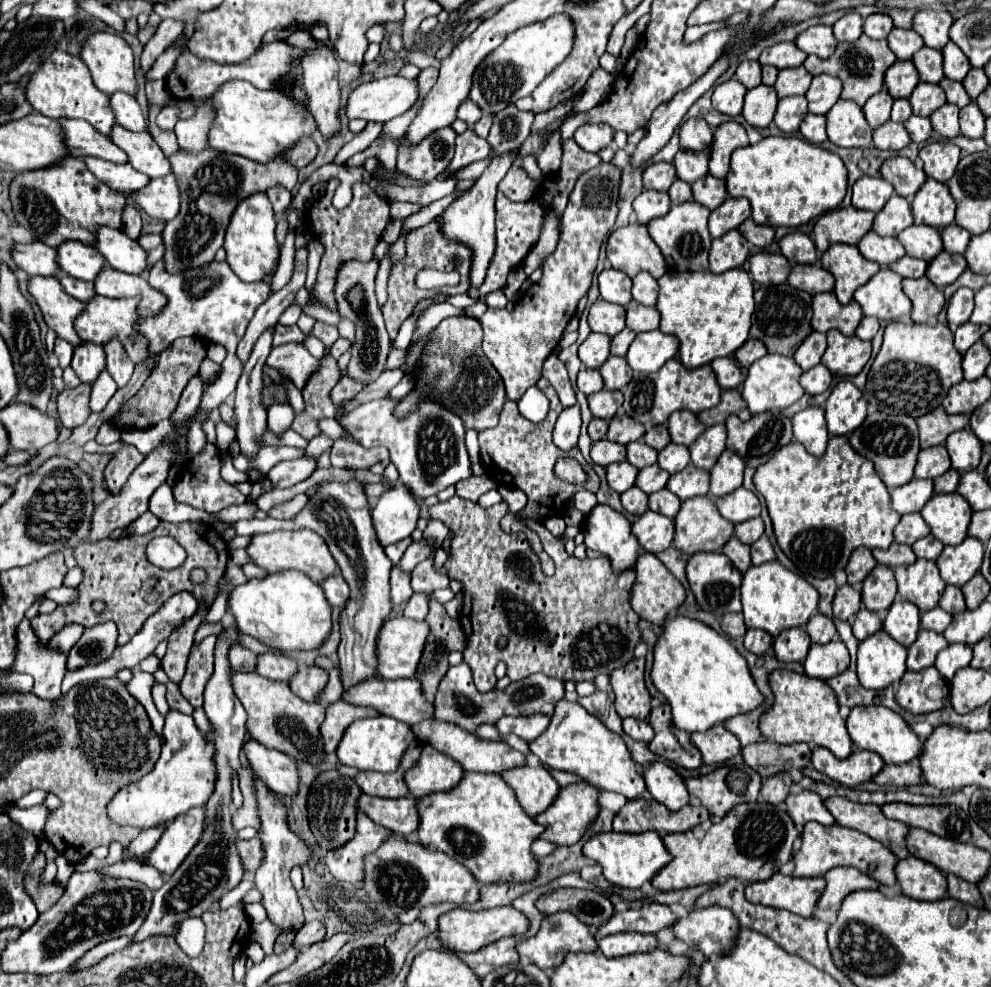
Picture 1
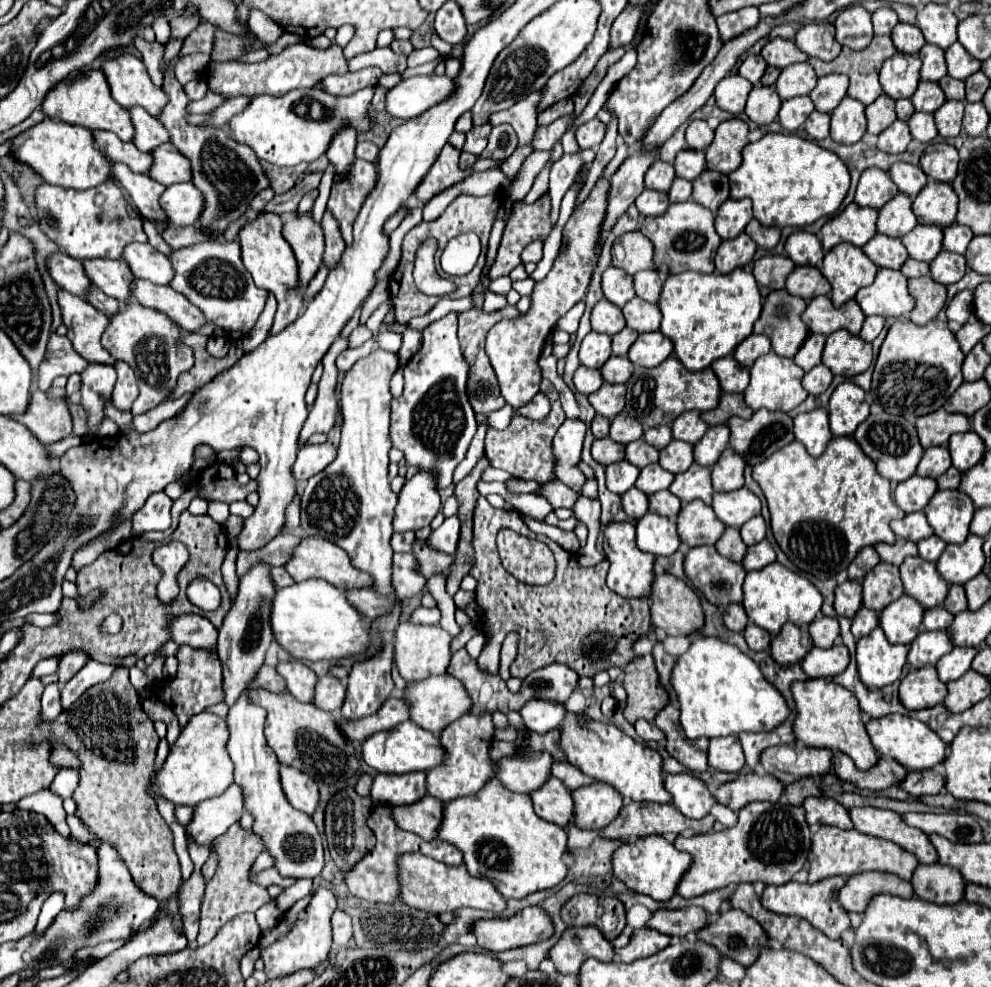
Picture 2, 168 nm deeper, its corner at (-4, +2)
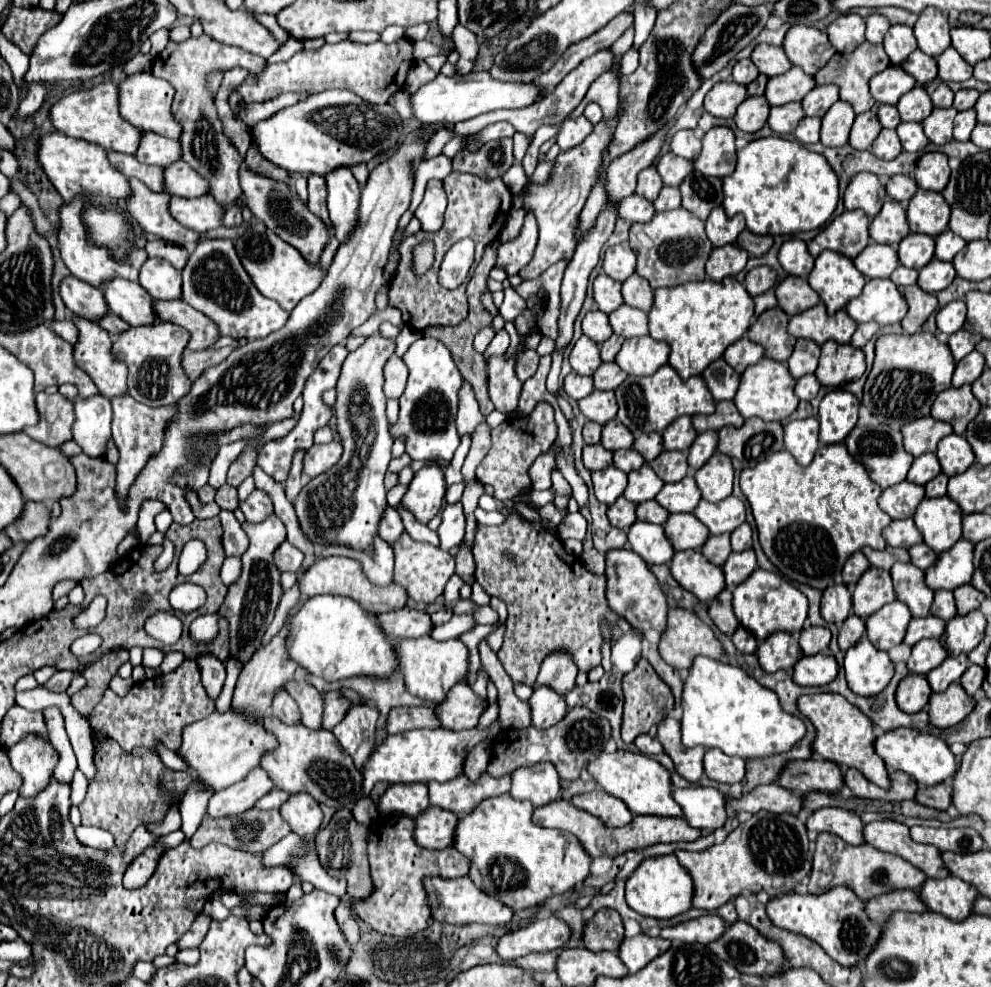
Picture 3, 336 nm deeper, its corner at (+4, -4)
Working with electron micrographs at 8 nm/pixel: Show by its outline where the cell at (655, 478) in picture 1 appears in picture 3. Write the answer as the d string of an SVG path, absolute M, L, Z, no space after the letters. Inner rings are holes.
M644 464L640 470L634 470L628 474L628 486L624 490L624 496L630 502L640 504L640 502L652 500L662 486L664 482L656 476L656 472L648 464Z

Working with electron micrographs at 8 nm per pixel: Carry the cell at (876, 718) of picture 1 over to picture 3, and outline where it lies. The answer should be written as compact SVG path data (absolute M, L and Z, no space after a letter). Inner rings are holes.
M896 728L884 732L874 740L874 750L884 760L888 770L902 770L908 776L914 776L914 780L918 780L920 786L932 786L944 782L952 778L956 772L956 756L948 750L946 742L942 738L918 732L914 728Z

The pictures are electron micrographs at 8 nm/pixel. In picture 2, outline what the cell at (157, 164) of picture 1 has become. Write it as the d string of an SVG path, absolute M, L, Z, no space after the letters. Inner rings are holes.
M166 144L160 146L158 150L154 150L154 166L150 168L150 176L164 184L164 186L172 186L178 182L190 182L192 180L192 168L190 168L190 160L186 156L182 156L174 144Z

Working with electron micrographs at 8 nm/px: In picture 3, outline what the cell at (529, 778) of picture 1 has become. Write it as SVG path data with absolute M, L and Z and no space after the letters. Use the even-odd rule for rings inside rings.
M558 798L542 808L534 808L534 824L566 830L580 840L582 848L586 848L590 856L610 856L610 858L616 858L618 854L624 854L626 850L646 848L658 842L692 842L702 836L700 830L690 828L684 818L662 818L662 816L634 816L632 822L622 828L606 828L602 822L598 822L596 816L590 816L588 812L572 806L564 798Z

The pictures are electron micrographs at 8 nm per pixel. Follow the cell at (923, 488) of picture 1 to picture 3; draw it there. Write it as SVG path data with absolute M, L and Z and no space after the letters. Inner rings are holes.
M908 480L890 486L882 492L880 496L880 508L892 516L894 520L898 518L910 518L916 510L916 506L922 502L924 498L924 486L912 484Z

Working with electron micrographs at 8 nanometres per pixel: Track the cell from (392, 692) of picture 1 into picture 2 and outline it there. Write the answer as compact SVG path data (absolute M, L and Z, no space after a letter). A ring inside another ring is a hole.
M450 674L430 676L430 678L422 680L422 682L414 682L402 692L402 698L406 698L406 702L410 704L412 722L416 722L418 726L422 726L424 730L430 730L434 734L440 734L454 720L468 714L470 706L472 706L470 694L466 692L464 684L460 680L456 680L454 676L450 676Z

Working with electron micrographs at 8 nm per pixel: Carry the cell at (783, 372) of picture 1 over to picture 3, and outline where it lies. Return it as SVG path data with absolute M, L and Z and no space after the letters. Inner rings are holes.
M760 358L754 366L748 366L744 370L744 374L740 378L740 388L734 396L734 404L736 404L736 408L740 410L740 414L744 418L758 416L764 422L770 422L770 420L780 422L780 420L788 418L800 402L794 394L794 386L796 386L796 380L790 376L788 366L784 362L770 360L770 358Z

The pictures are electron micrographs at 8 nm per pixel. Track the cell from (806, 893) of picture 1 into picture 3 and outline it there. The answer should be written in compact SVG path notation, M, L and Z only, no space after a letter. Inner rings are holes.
M832 888L824 894L786 894L780 898L770 898L766 906L768 918L784 930L798 932L818 942L824 952L842 966L856 966L864 962L872 946L880 936L880 928L874 926L864 914L864 902L850 892L850 888Z

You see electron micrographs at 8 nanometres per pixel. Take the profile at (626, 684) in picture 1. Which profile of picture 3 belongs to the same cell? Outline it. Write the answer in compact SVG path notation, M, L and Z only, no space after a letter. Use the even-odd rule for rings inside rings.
M640 658L636 662L636 668L622 678L622 692L624 692L624 718L622 718L624 742L632 742L638 734L650 732L674 708L674 696L670 688L660 680L660 676L654 672L654 668L648 664L646 658Z

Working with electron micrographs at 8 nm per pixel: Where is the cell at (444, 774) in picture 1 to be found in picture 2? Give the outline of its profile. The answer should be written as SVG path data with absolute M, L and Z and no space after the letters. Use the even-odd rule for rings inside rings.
M490 714L480 716L462 716L458 722L453 722L440 736L440 743L446 746L446 766L436 766L434 770L428 770L428 794L442 800L444 804L476 794L482 786L486 786L496 776L496 766L488 756L490 748ZM454 738L454 740L452 740Z

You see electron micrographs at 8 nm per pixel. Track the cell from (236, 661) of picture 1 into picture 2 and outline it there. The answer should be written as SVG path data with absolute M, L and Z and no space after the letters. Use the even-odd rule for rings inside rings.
M262 664L262 668L258 670L256 674L256 686L268 690L268 692L274 692L274 694L282 694L286 692L286 682L284 678L276 672L276 668L268 666L268 664Z

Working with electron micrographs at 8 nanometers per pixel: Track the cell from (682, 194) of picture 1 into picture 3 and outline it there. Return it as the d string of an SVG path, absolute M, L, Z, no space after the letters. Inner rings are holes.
M664 186L660 196L654 200L654 208L656 212L664 212L664 210L674 210L674 208L680 208L680 192L678 188L672 188L672 186Z

